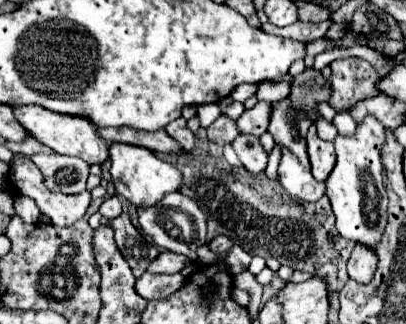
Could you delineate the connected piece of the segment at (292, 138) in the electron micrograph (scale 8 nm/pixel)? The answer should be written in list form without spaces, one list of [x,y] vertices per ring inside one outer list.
[[[285,97],[277,103],[273,103],[271,107],[271,121],[269,121],[269,133],[273,135],[275,143],[281,149],[281,161],[279,161],[279,183],[295,197],[303,199],[303,201],[319,201],[325,195],[325,183],[319,183],[313,179],[311,175],[311,165],[309,165],[309,157],[307,157],[307,129],[313,125],[311,117],[307,113],[303,113],[301,109],[293,107],[291,101]]]

